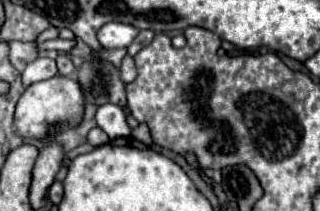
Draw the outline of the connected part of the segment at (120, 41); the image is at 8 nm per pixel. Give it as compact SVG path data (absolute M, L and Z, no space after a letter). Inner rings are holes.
M109 22L109 24L99 28L97 40L101 42L103 48L109 48L109 50L113 50L113 48L127 48L137 34L139 34L139 30L129 26L129 24Z

